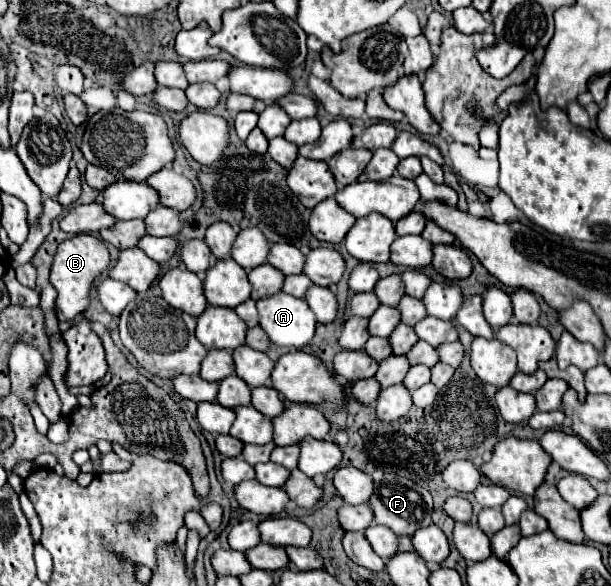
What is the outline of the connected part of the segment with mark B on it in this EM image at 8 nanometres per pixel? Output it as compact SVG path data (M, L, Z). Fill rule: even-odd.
M75 235L75 237L59 243L59 247L53 255L51 275L49 275L51 285L57 289L55 311L57 311L59 321L71 321L73 317L81 315L87 309L91 283L107 265L109 265L109 251L107 251L105 243L93 235Z

